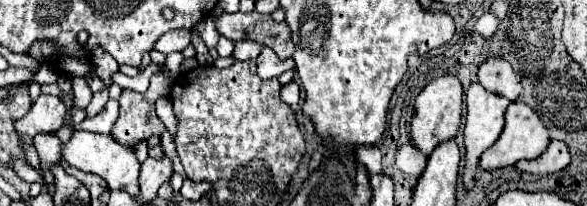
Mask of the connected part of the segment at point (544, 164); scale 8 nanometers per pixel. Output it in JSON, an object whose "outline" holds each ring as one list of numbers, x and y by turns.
{"outline":[[551,141,543,155,539,155,537,159,531,159,531,161,527,161,527,159,519,161,517,167,519,167,519,171,533,173,533,175,551,175,551,173,563,171,569,165,569,161,571,161,569,147,563,141]]}

